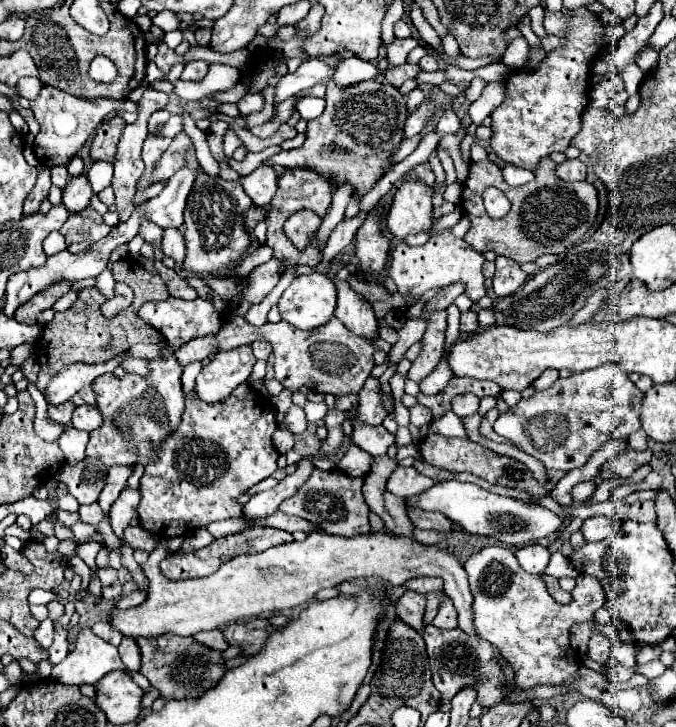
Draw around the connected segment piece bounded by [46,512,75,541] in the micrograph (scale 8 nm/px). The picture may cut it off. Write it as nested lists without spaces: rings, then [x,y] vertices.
[[[52,512],[52,514],[49,514],[46,518],[49,518],[53,521],[54,533],[55,533],[55,536],[59,540],[70,539],[72,541],[75,541],[74,540],[74,535],[71,532],[71,530],[69,528],[65,527],[63,524],[61,524],[59,522],[59,520],[57,519],[57,516],[55,515],[55,513]]]

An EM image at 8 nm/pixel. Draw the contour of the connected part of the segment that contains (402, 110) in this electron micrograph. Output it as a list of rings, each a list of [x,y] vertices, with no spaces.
[[[366,80],[350,86],[350,92],[342,90],[342,112],[334,110],[324,110],[320,118],[308,122],[308,132],[306,132],[306,142],[300,148],[294,148],[290,152],[278,152],[266,160],[266,166],[280,164],[284,168],[306,168],[312,170],[320,176],[324,176],[332,186],[342,186],[350,184],[354,190],[354,196],[358,200],[364,198],[366,192],[372,190],[372,186],[388,172],[392,170],[392,154],[396,152],[396,146],[404,140],[404,124],[408,118],[408,108],[406,108],[406,96],[392,84],[378,82],[378,80]]]

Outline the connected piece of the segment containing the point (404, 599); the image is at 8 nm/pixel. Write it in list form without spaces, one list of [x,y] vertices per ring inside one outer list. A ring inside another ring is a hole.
[[[404,590],[404,594],[398,598],[396,602],[396,614],[410,624],[416,630],[422,630],[422,616],[424,616],[424,606],[426,606],[426,598],[424,594],[412,592],[412,590]]]

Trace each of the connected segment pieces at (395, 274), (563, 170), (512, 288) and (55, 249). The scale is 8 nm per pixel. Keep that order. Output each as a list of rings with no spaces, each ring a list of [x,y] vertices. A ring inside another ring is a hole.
[[[442,232],[438,236],[432,236],[424,246],[412,248],[406,242],[400,242],[396,250],[390,254],[390,278],[396,282],[400,294],[410,298],[420,298],[424,292],[432,288],[446,288],[450,284],[462,282],[466,286],[466,296],[472,302],[478,302],[486,296],[484,276],[478,268],[478,262],[484,262],[484,254],[468,246],[464,240],[454,238],[450,232]]]
[[[580,158],[574,160],[566,160],[558,166],[556,174],[560,174],[560,178],[564,178],[566,182],[576,182],[576,180],[586,180],[586,164]]]
[[[504,256],[496,258],[496,272],[492,278],[492,288],[496,296],[502,298],[508,294],[514,294],[526,280],[528,280],[528,274],[524,274],[524,270],[516,262]]]
[[[52,232],[48,234],[48,238],[44,240],[44,252],[50,256],[50,254],[58,254],[66,250],[66,242],[64,242],[64,236],[60,232]]]

